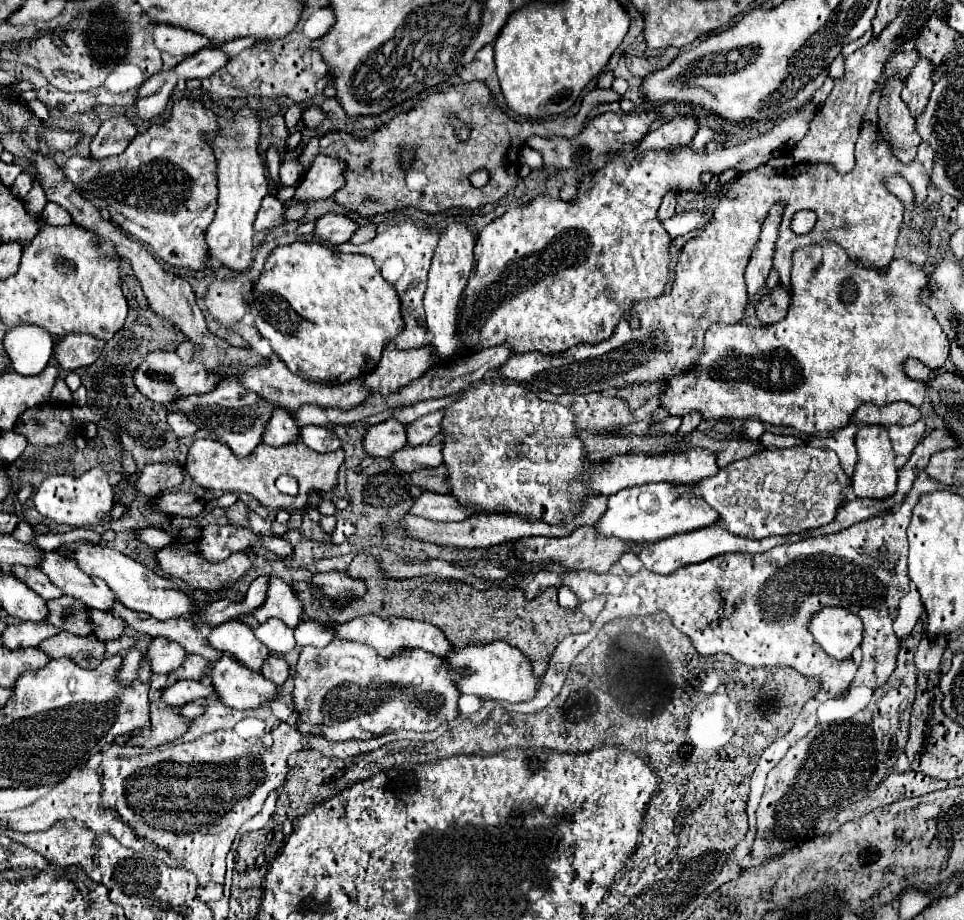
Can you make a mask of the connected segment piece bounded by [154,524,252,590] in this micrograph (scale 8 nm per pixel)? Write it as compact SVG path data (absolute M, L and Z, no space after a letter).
M166 524L166 526L160 526L160 530L164 530L166 534L174 536L176 542L166 546L166 548L160 548L154 552L156 560L158 560L158 566L162 568L164 574L168 576L176 576L180 580L184 580L188 586L192 588L202 588L202 590L218 590L218 588L224 588L224 586L230 586L234 582L238 582L242 576L246 576L250 570L252 570L252 558L250 554L246 552L236 552L232 554L230 558L222 560L222 562L208 562L204 560L200 554L198 554L198 546L200 546L200 534L202 530L200 528L176 528L174 524Z

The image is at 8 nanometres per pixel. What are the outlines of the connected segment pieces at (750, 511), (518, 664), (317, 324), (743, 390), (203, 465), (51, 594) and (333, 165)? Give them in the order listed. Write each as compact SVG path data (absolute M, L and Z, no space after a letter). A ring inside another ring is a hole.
M794 446L786 450L760 450L750 458L720 468L714 476L686 486L690 486L692 496L702 498L718 512L718 524L722 528L734 536L762 540L766 536L800 534L830 524L838 508L846 504L844 490L850 488L850 482L840 468L836 452Z
M490 642L490 644L466 644L466 646L450 646L450 652L444 656L444 662L450 666L452 680L462 694L474 694L482 700L508 700L522 702L530 700L536 692L540 678L532 674L532 666L528 658L520 656L520 650L508 646L506 642Z
M294 242L272 250L264 272L254 284L250 312L256 318L258 332L270 340L274 354L286 362L288 370L304 376L304 380L320 380L322 384L344 384L346 380L366 376L380 362L386 344L404 332L398 292L380 276L372 258L362 254L334 254L334 250L318 242Z
M832 240L802 246L792 254L792 304L786 318L760 328L748 324L712 324L706 332L706 352L694 370L688 376L666 382L664 392L658 396L662 408L672 416L686 416L698 410L706 420L732 420L734 416L740 420L756 418L774 426L794 426L804 434L844 428L852 412L864 402L884 406L902 400L920 408L926 388L904 374L902 362L906 358L918 358L930 368L938 368L948 358L948 340L934 314L920 302L920 288L924 284L926 272L908 260L892 260L882 274L874 268L856 266L846 250ZM846 278L856 284L858 292L856 300L848 304L840 300L840 286Z
M196 440L186 456L184 472L202 488L206 490L222 490L222 492L246 492L254 496L262 506L266 508L282 508L282 510L302 510L306 504L308 490L318 490L318 492L330 492L336 486L336 474L344 462L344 452L334 450L326 454L316 454L302 442L286 444L286 446L268 446L268 444L258 444L252 454L246 458L238 460L232 450L218 442L218 440ZM288 474L298 480L298 494L288 496L278 492L276 488L276 478Z
M16 566L10 568L10 574L14 578L18 578L20 582L24 582L30 590L34 590L38 596L42 596L44 600L52 600L52 598L60 598L64 592L60 592L60 588L56 588L46 574L40 572L40 568L26 568L26 566Z
M318 156L310 170L304 172L304 178L296 186L294 200L298 202L312 202L312 200L322 200L330 198L338 188L344 184L342 176L344 164L330 158L330 156Z

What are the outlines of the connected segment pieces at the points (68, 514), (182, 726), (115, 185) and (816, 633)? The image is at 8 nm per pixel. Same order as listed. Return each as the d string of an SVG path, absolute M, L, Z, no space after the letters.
M94 466L92 470L84 472L82 476L74 478L70 474L48 474L40 486L34 490L32 496L34 508L56 524L68 526L96 526L106 524L108 512L114 506L112 486L108 482L108 474L102 466Z
M154 700L150 704L150 728L142 728L130 734L122 734L114 740L118 746L142 746L156 748L180 738L188 728L188 720L178 716L168 704Z
M182 98L172 108L172 118L164 124L154 124L146 132L138 134L128 148L120 156L112 156L106 160L92 158L70 158L62 168L64 174L72 180L76 190L82 192L86 200L90 200L96 208L108 208L112 220L130 236L150 246L158 258L162 258L170 266L186 266L192 270L200 270L206 266L206 250L204 250L204 232L214 220L218 188L216 188L216 156L212 150L212 140L216 132L220 132L218 118L212 110L204 108L196 100Z
M828 606L814 612L808 620L808 630L822 650L838 660L850 658L854 648L862 642L860 618L838 606Z

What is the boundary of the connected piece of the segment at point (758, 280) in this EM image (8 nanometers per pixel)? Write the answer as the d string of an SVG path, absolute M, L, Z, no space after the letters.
M774 206L762 226L762 236L752 252L750 264L746 268L746 288L748 288L748 298L756 300L766 284L766 278L772 270L772 254L774 254L774 242L778 236L778 224L780 224L780 214L782 208Z

